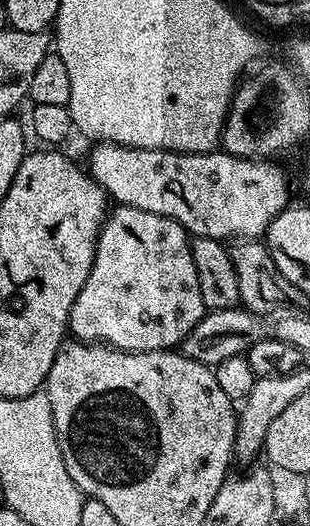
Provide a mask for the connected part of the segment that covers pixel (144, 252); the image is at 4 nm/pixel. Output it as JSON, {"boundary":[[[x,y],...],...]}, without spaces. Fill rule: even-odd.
{"boundary":[[[126,204],[114,209],[101,227],[91,274],[87,274],[87,282],[83,282],[83,290],[79,290],[79,298],[75,298],[75,306],[69,311],[69,332],[84,343],[107,344],[120,352],[176,349],[207,311],[189,249],[190,233],[179,222],[147,210],[135,210]]]}

